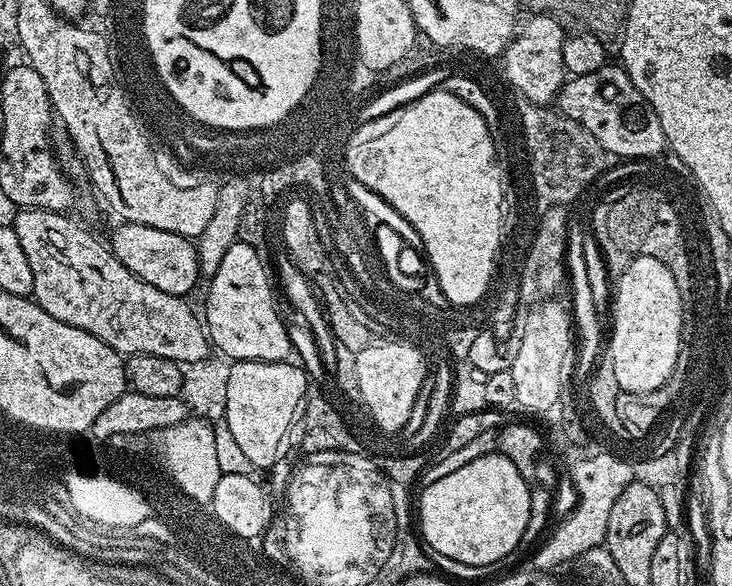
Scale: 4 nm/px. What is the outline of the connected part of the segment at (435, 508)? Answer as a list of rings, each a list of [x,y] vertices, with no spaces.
[[[492,450],[488,456],[477,458],[466,465],[456,464],[443,476],[439,476],[437,480],[425,483],[425,485],[424,493],[420,496],[418,532],[423,543],[429,549],[432,547],[433,553],[466,563],[467,566],[488,570],[491,564],[506,559],[516,547],[521,547],[526,534],[526,526],[530,522],[532,488],[529,481],[522,478],[518,466],[514,466],[514,462],[510,462],[509,457]]]

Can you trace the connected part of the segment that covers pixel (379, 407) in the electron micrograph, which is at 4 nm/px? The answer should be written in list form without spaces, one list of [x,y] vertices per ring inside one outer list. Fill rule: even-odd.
[[[388,338],[383,344],[375,344],[356,353],[357,380],[354,388],[360,391],[373,422],[382,431],[403,433],[410,410],[414,410],[418,390],[422,390],[422,378],[428,374],[429,365],[424,364],[424,356],[421,349],[401,338]]]

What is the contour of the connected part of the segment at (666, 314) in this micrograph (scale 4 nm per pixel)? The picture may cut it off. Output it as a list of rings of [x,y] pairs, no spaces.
[[[639,256],[615,281],[614,299],[610,304],[612,316],[612,336],[608,352],[613,356],[614,374],[618,377],[618,386],[622,392],[649,392],[658,390],[660,384],[672,367],[673,356],[676,355],[677,324],[682,310],[678,286],[674,282],[674,274],[658,262],[658,258]]]

